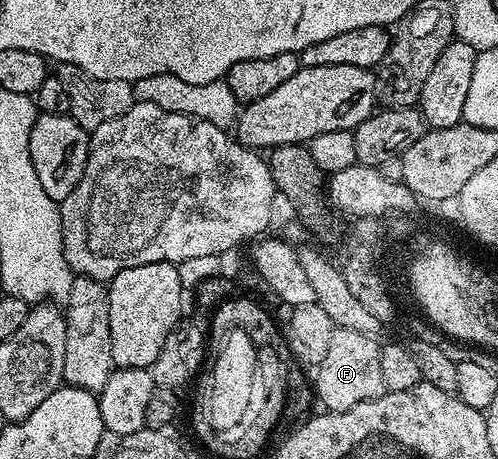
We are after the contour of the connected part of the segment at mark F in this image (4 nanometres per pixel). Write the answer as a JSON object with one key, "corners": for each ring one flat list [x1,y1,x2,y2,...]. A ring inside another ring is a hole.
{"corners":[[336,328,328,344,328,352,322,363,316,367,312,378,312,389,319,403,323,402,327,411,356,408,356,404,367,402,387,393,384,376,380,369,382,346,374,334,352,332,352,328]]}

